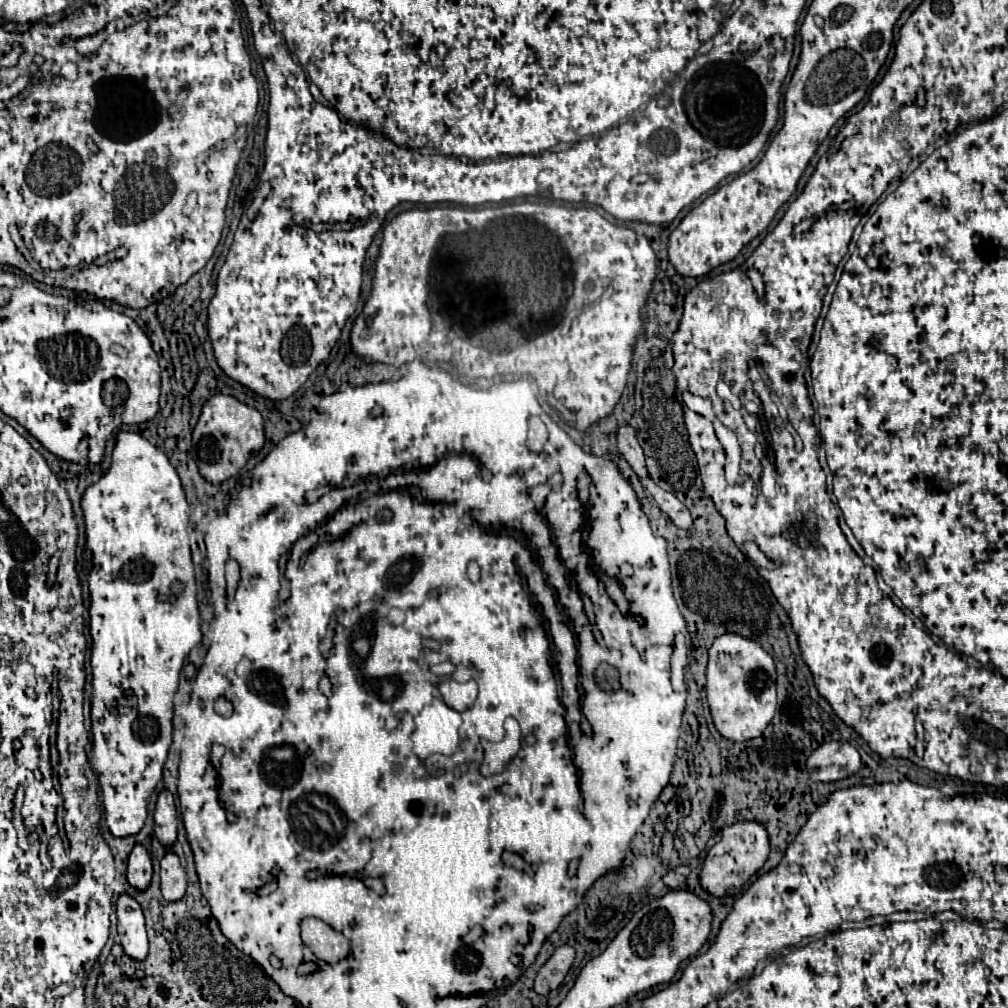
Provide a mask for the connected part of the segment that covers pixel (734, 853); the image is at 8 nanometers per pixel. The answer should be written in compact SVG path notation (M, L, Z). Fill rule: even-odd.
M742 822L722 830L722 840L710 848L700 874L700 884L714 896L736 896L742 886L764 866L770 854L768 832L758 822Z

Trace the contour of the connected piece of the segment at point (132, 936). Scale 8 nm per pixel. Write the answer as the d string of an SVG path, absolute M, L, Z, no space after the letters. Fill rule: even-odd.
M122 894L116 904L116 916L124 952L134 960L144 960L148 956L148 934L144 928L144 914L140 904L132 896Z

